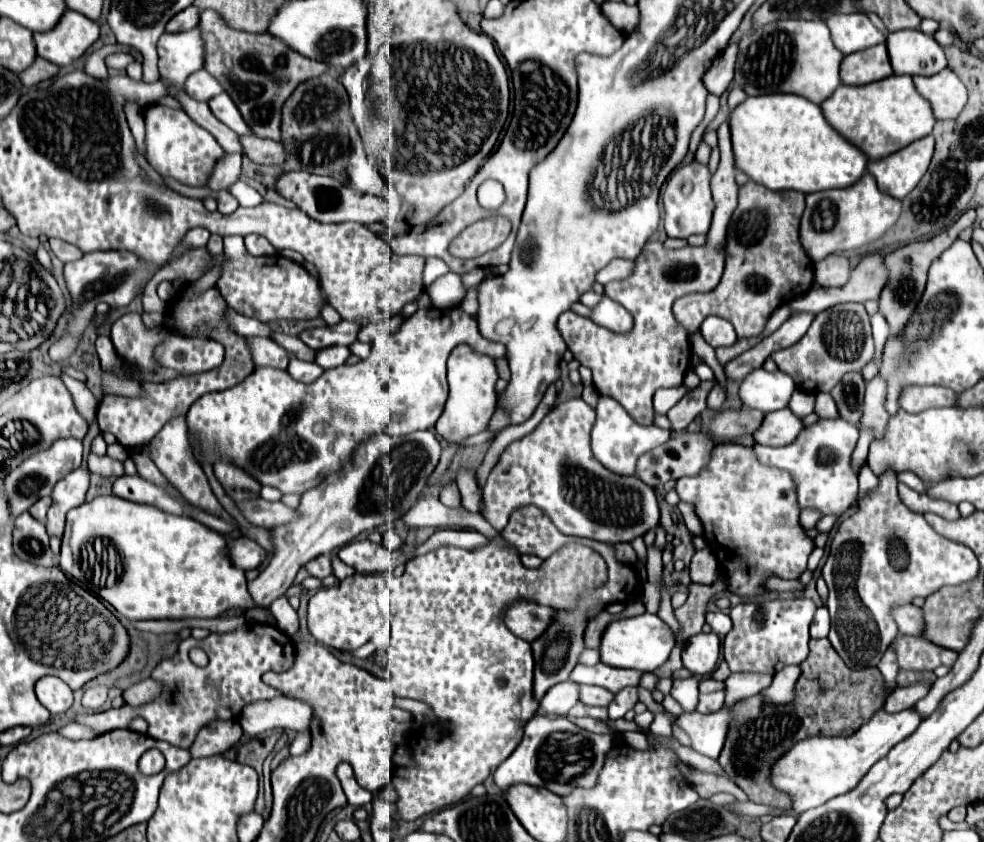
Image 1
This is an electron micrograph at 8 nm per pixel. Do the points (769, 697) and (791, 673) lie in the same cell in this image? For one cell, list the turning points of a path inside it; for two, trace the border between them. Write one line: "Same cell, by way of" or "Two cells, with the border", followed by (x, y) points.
Same cell, by way of (782, 686)

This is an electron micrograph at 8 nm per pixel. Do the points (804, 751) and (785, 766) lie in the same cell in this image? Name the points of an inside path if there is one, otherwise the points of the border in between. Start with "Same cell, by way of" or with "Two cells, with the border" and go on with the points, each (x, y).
Same cell, by way of (793, 755)

